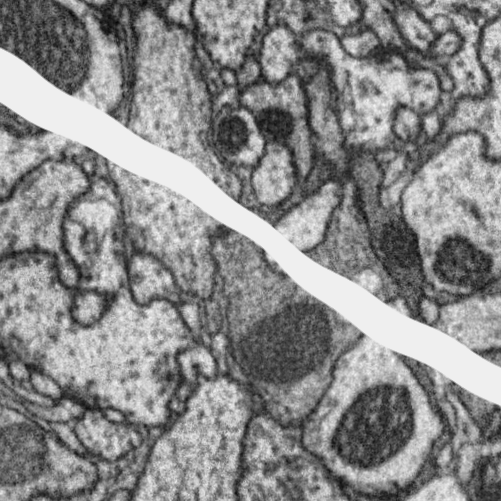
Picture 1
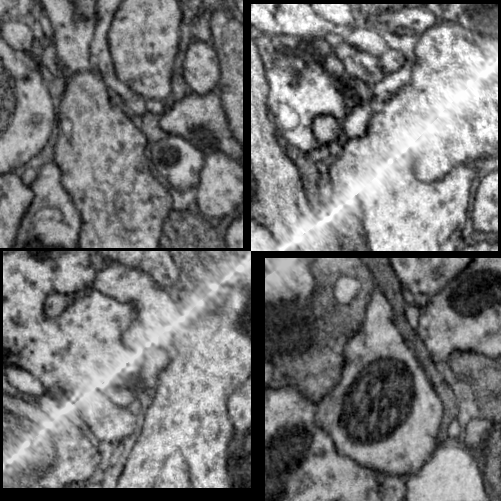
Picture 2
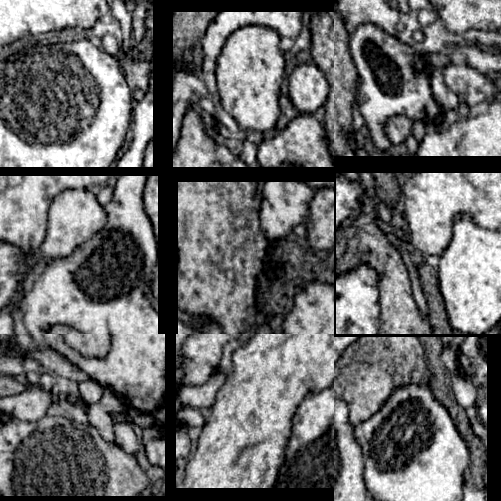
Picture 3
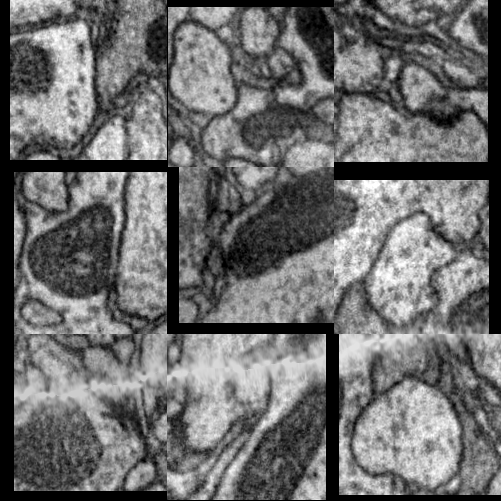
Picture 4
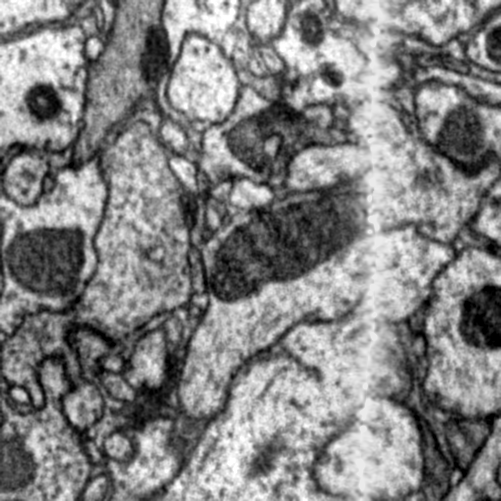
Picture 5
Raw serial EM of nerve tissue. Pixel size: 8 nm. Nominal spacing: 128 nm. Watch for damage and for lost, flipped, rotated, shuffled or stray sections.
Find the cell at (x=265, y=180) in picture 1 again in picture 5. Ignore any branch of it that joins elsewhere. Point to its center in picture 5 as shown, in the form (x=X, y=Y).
(x=316, y=167)

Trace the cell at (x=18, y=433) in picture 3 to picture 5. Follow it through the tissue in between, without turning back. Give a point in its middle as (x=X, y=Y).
(x=16, y=487)

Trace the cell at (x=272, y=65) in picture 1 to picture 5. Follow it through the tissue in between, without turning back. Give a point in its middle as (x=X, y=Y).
(x=267, y=16)

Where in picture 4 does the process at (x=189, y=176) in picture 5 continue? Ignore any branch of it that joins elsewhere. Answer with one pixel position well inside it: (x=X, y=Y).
(x=182, y=155)

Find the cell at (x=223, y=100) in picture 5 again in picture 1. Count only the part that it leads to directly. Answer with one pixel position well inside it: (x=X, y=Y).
(x=230, y=11)

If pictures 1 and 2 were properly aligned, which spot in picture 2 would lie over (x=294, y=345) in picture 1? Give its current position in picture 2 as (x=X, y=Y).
(x=291, y=328)

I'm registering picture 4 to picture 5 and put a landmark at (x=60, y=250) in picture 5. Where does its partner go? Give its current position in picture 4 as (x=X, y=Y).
(x=79, y=253)

